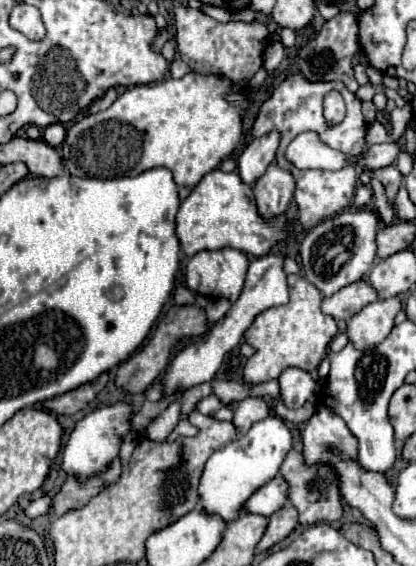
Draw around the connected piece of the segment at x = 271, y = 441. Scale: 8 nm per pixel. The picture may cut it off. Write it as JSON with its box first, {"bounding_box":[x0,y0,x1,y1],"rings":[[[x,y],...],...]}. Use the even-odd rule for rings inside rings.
{"bounding_box":[198,416,292,522],"rings":[[[268,416],[256,422],[248,434],[240,440],[230,442],[222,450],[216,450],[202,472],[198,496],[202,502],[202,512],[212,516],[218,514],[222,520],[232,522],[242,512],[246,500],[264,484],[268,484],[280,470],[284,456],[292,448],[292,434],[286,428],[284,420],[278,416]]]}

